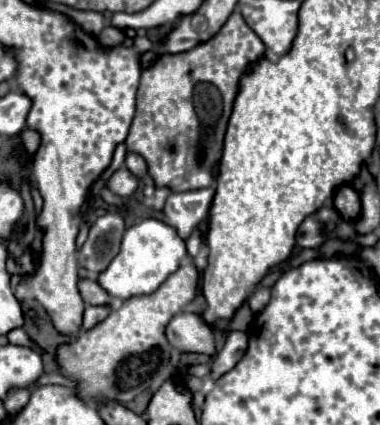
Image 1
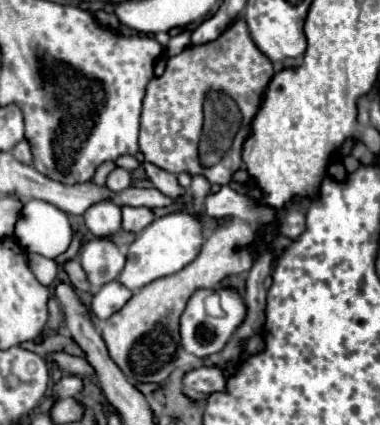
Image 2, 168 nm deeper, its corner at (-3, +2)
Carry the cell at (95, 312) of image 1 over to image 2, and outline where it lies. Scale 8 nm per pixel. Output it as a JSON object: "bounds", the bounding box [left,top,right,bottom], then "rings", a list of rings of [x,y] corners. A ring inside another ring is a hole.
{"bounds":[91,281,131,319],"rings":[[[111,281],[107,285],[103,285],[91,301],[91,309],[97,315],[97,319],[107,319],[111,317],[115,311],[119,311],[127,299],[131,297],[129,289],[123,289],[123,285],[119,285],[117,281]]]}

